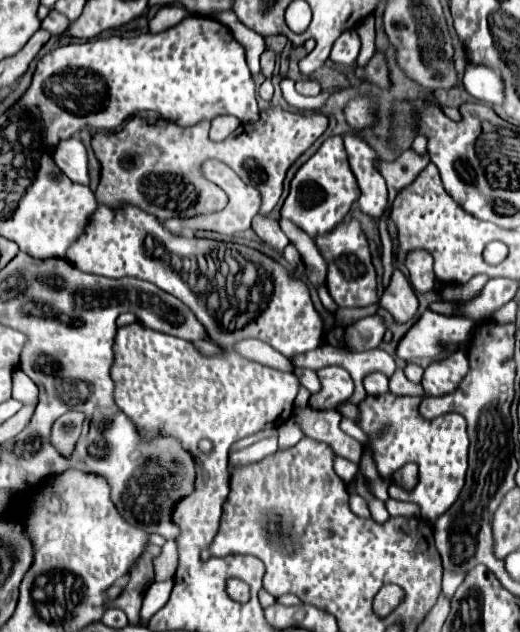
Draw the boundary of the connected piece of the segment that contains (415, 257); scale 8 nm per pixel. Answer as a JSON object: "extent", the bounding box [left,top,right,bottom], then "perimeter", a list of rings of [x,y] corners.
{"extent":[405,250,437,292],"perimeter":[[[415,250],[407,256],[405,262],[407,270],[409,270],[409,282],[413,286],[413,290],[417,292],[431,292],[437,286],[435,274],[433,274],[433,258],[429,252],[425,250]]]}

